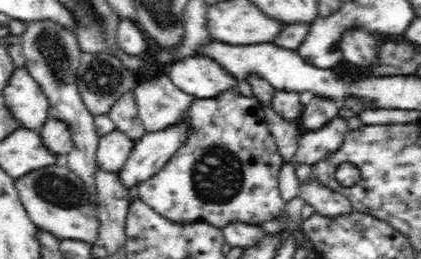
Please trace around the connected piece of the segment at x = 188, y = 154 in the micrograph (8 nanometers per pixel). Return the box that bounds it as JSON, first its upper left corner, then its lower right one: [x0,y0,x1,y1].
[137,87,287,229]

